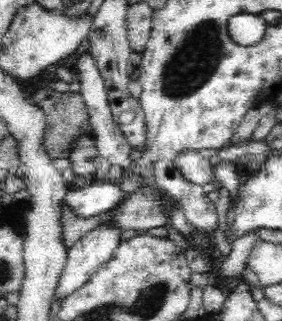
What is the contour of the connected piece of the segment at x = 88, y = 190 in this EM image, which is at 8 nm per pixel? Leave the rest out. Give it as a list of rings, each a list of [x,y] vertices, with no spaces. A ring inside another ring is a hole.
[[[89,181],[84,186],[68,189],[64,201],[78,217],[91,218],[118,207],[127,196],[117,183]]]

